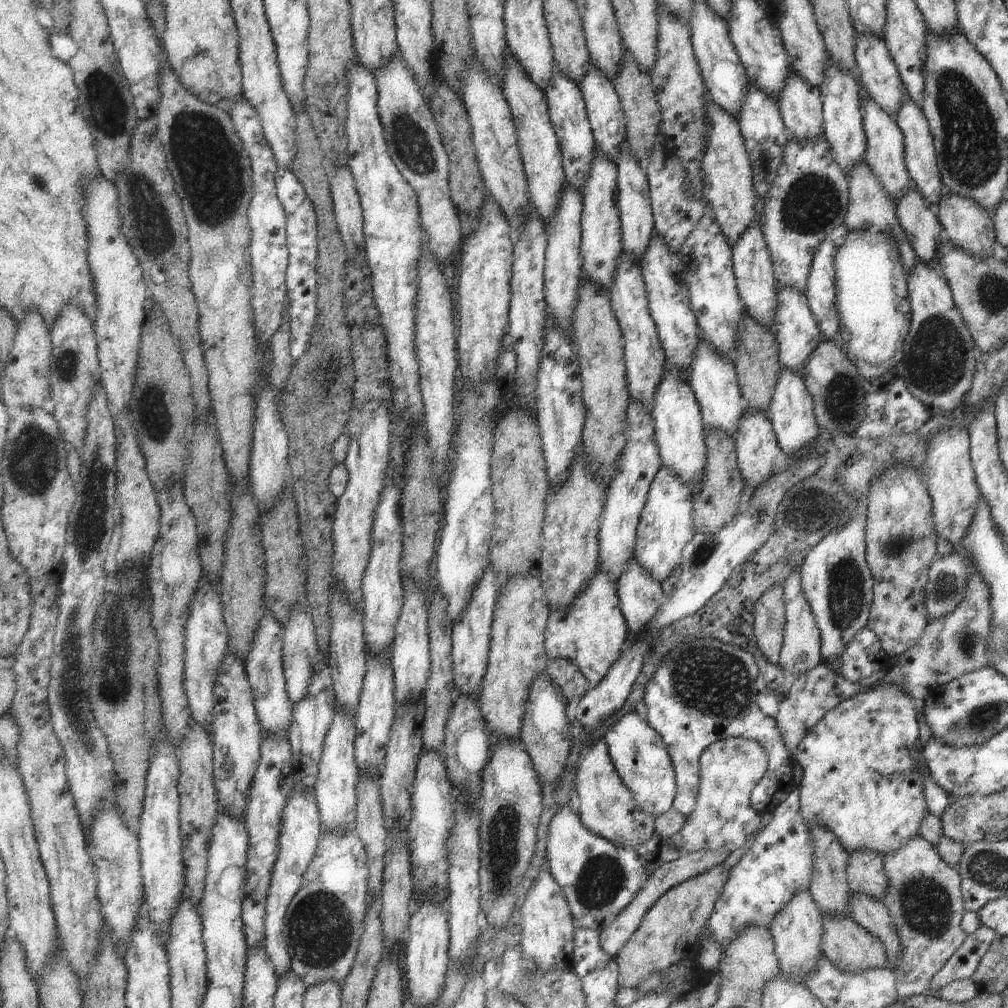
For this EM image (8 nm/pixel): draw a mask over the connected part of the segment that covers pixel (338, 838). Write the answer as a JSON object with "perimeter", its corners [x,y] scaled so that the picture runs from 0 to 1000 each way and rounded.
{"perimeter":[[[353,824],[322,826],[313,849],[302,869],[302,879],[287,898],[284,908],[290,964],[305,980],[321,973],[340,976],[353,956],[367,894],[365,844]]]}

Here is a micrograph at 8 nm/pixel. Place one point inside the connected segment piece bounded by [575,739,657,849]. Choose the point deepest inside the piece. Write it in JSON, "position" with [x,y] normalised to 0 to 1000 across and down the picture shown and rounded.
{"position":[603,802]}

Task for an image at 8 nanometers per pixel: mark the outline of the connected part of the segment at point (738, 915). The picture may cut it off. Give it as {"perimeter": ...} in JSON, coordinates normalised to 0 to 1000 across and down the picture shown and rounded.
{"perimeter":[[[787,780],[780,791],[766,804],[766,813],[749,827],[748,836],[739,847],[723,862],[716,887],[709,897],[708,904],[701,915],[702,930],[712,937],[717,944],[740,920],[764,921],[767,910],[786,892],[791,884],[801,884],[806,871],[807,836],[801,818],[791,807],[792,781]]]}

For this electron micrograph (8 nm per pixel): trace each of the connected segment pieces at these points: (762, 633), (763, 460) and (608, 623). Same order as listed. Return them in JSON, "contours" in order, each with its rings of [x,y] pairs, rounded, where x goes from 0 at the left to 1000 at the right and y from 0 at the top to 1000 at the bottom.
{"contours":[[[[767,580],[750,595],[746,624],[755,649],[766,660],[772,659],[778,620],[776,580]]],[[[739,404],[732,427],[726,436],[730,440],[730,451],[734,469],[742,476],[746,488],[761,478],[767,468],[767,456],[773,450],[769,432],[757,410]]],[[[594,563],[587,577],[566,602],[561,606],[547,604],[544,613],[542,640],[547,654],[559,652],[570,656],[583,673],[586,684],[595,681],[627,634],[609,575],[603,565]]]]}

